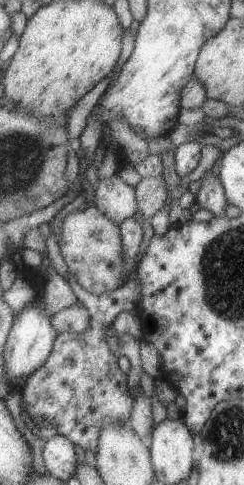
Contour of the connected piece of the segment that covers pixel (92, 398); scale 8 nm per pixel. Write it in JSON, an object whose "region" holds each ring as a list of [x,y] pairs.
{"region":[[[137,268],[125,281],[125,285],[113,291],[105,291],[101,295],[85,291],[71,273],[67,274],[69,285],[77,299],[89,310],[89,329],[83,333],[62,331],[57,336],[47,361],[21,384],[22,401],[32,422],[51,423],[53,427],[57,427],[59,434],[67,437],[74,445],[78,445],[85,452],[96,452],[101,427],[105,423],[117,421],[121,425],[127,425],[131,419],[134,399],[129,391],[128,375],[117,364],[119,355],[111,351],[106,331],[113,325],[119,313],[136,313],[141,286],[137,279]]]}

